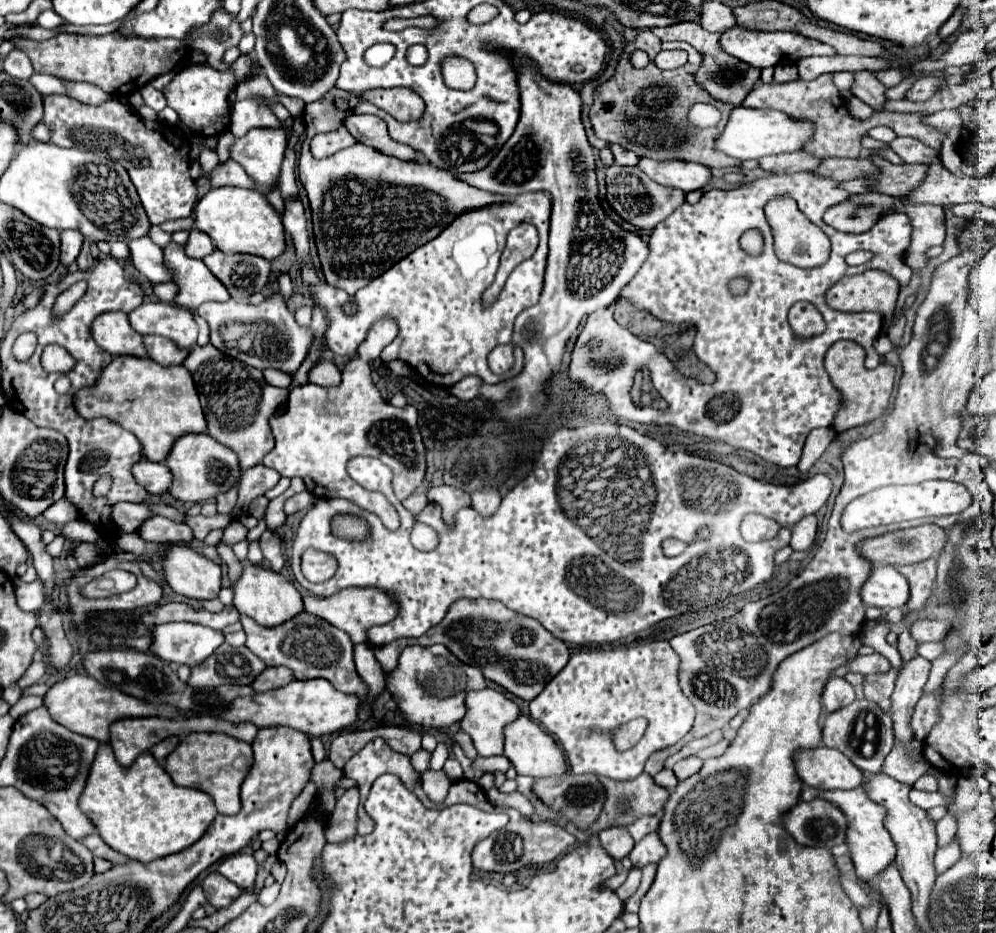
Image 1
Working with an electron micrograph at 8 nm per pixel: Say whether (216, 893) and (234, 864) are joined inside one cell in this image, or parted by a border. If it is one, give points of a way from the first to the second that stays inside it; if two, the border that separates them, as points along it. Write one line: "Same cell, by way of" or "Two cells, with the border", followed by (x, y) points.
Two cells, with the border (218, 871), (219, 873), (221, 873), (221, 875), (227, 877), (227, 879), (233, 881), (233, 883), (236, 883), (239, 887), (241, 887), (242, 890)

